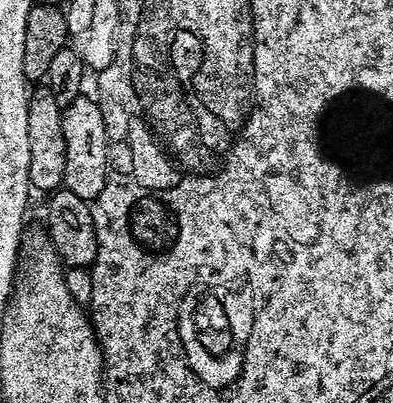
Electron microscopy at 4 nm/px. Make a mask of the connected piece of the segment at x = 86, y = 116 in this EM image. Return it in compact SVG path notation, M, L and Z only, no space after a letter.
M82 93L63 108L63 141L67 141L67 169L64 190L75 193L87 201L95 200L103 193L103 185L109 176L109 138L103 125L101 104L96 98Z

